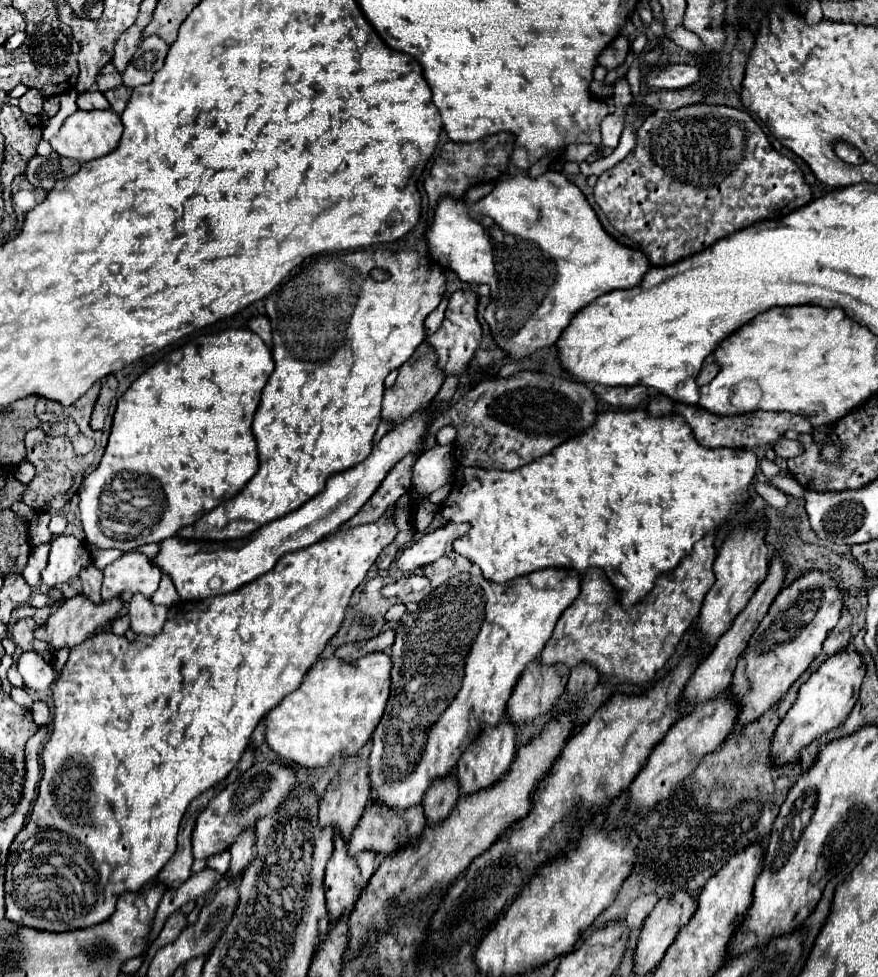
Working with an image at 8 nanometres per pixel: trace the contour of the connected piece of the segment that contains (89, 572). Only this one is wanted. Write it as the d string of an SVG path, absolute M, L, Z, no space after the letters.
M90 563L84 573L80 573L80 581L82 581L82 591L94 601L94 603L100 603L100 585L102 585L102 571Z

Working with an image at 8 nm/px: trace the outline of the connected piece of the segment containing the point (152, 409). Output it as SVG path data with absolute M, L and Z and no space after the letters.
M241 327L228 328L218 333L207 333L194 341L188 341L182 347L170 351L166 357L162 357L160 363L156 363L152 369L142 373L128 387L128 391L118 399L102 461L96 467L96 471L92 471L88 479L84 479L82 489L78 493L80 495L80 521L86 533L86 541L96 545L98 549L120 549L120 551L132 551L146 543L160 543L168 537L174 537L176 531L182 529L184 525L192 525L194 521L198 521L206 511L214 509L222 501L234 497L258 471L258 449L256 449L256 439L252 435L252 419L260 403L260 391L266 385L272 371L274 371L274 361L272 361L272 353L266 347L266 343L256 333Z

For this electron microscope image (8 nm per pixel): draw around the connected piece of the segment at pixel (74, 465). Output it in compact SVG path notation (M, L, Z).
M34 429L26 433L26 459L36 467L34 479L26 485L26 491L22 493L22 501L32 507L34 511L60 511L70 497L74 497L80 489L80 483L84 479L86 469L94 461L94 453L88 453L84 457L74 455L70 441L54 441L44 435L44 431Z

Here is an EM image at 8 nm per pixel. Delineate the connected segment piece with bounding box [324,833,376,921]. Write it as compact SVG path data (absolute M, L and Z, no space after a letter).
M340 833L334 835L334 853L332 853L332 859L326 865L326 879L324 879L326 905L328 905L332 921L336 921L340 915L344 915L346 909L354 907L358 895L368 885L374 871L376 871L376 853L374 851L362 851L362 853L352 857L352 855L348 855L348 845L342 839L342 835Z

